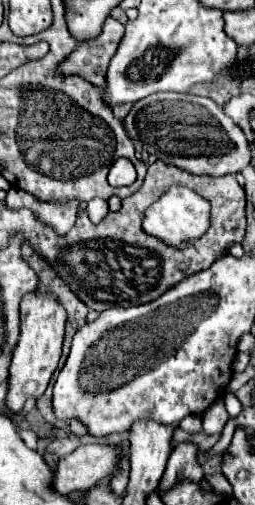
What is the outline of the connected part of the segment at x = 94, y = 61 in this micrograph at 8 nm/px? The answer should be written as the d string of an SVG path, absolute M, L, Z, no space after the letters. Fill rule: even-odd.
M107 18L103 32L85 44L77 44L71 56L67 56L61 64L57 64L57 74L61 76L81 76L93 86L105 84L105 68L111 56L117 50L117 44L123 36L123 24L115 18Z

